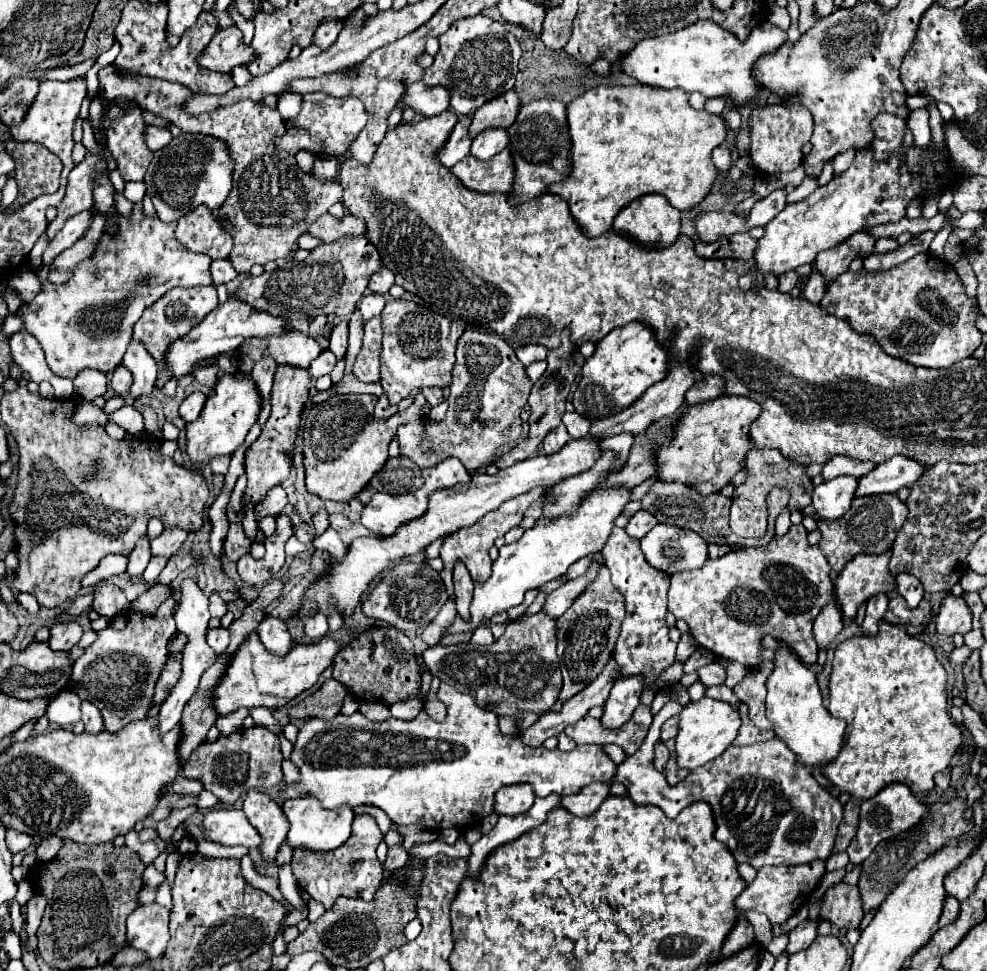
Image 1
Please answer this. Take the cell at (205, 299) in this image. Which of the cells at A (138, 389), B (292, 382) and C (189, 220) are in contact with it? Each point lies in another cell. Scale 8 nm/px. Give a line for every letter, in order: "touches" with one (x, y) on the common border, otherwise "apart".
A: touches (148, 350)
B: apart
C: apart

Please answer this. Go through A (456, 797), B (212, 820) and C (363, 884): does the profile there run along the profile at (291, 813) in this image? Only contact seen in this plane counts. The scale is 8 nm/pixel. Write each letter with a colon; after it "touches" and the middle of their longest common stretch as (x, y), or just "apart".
A: touches (320, 802)
B: apart
C: touches (330, 849)

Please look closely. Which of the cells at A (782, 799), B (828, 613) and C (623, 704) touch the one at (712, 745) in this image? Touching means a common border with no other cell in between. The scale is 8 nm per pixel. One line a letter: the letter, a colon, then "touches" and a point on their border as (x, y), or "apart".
A: touches (712, 759)
B: apart
C: apart

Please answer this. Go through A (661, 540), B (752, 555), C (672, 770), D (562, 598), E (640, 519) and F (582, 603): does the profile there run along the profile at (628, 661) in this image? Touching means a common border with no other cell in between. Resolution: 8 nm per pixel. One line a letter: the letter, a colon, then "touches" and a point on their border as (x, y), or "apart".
A: touches (648, 561)
B: touches (667, 592)
C: apart
D: touches (602, 557)
E: touches (630, 535)
F: touches (624, 606)

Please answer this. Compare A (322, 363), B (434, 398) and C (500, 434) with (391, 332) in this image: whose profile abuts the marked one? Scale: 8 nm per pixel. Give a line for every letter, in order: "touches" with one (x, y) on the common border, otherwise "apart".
A: apart
B: touches (431, 386)
C: touches (455, 357)

